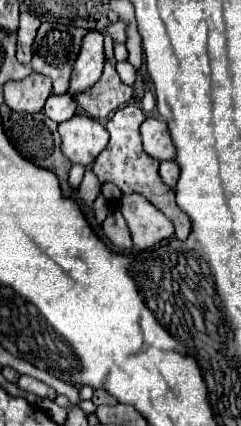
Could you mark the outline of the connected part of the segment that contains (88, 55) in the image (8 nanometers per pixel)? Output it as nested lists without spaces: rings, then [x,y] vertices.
[[[89,31],[85,35],[85,43],[81,45],[81,53],[77,57],[75,69],[71,73],[71,87],[69,95],[77,95],[83,91],[89,91],[93,83],[99,81],[105,65],[103,55],[103,35],[99,31]]]

